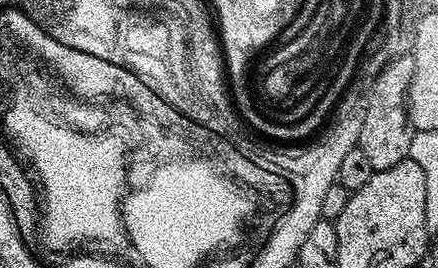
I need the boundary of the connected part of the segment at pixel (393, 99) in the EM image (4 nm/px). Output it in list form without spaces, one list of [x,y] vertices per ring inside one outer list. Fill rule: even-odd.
[[[405,53],[393,59],[377,76],[371,79],[367,117],[364,118],[363,131],[359,135],[357,146],[363,149],[374,171],[391,169],[399,161],[409,158],[413,131],[409,125],[409,86],[411,73],[415,73],[415,61],[412,54]]]

